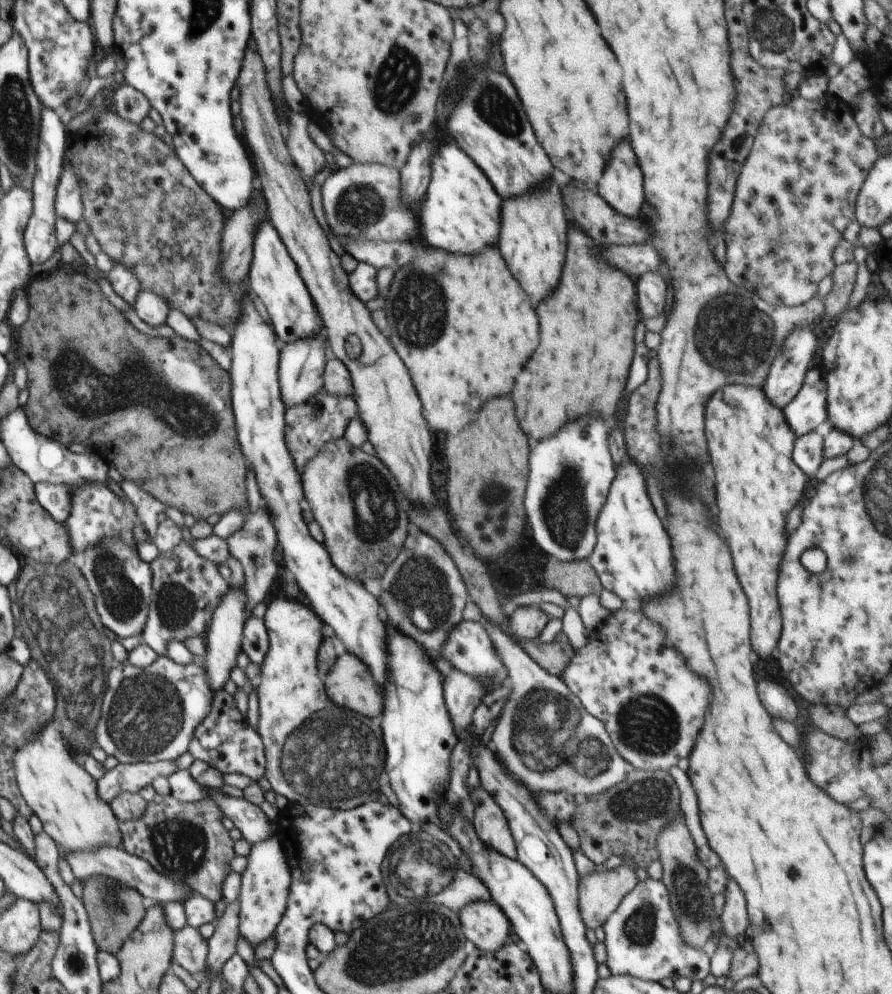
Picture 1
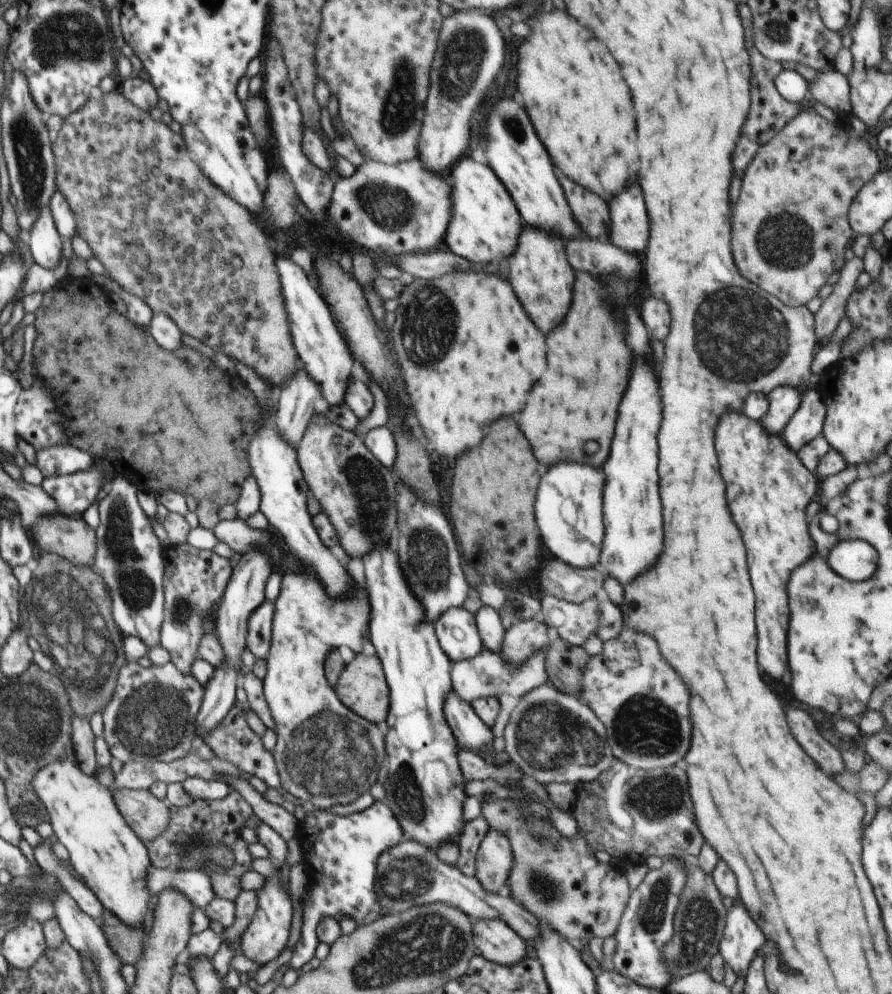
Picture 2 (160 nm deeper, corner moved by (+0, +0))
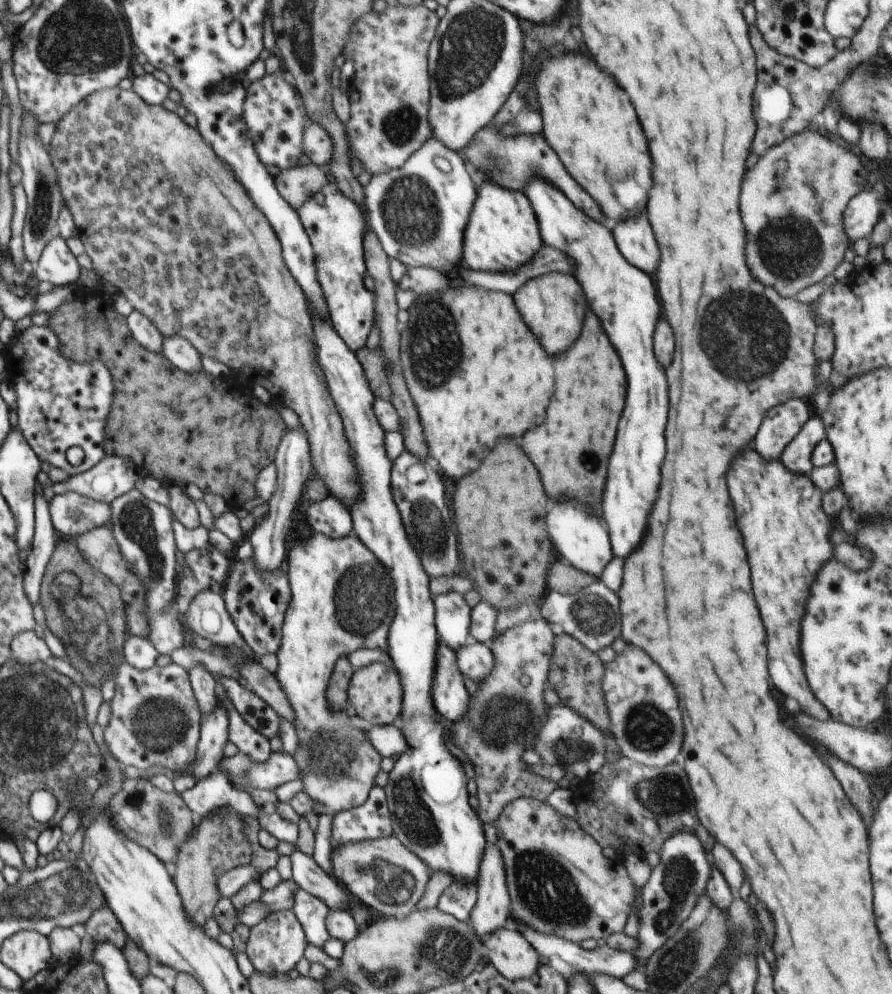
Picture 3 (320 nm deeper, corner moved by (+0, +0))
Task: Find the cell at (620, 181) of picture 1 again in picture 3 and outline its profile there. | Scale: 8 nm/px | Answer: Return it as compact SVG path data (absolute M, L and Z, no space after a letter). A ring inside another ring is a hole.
M646 216L620 222L612 234L622 256L632 262L632 266L648 274L656 272L656 266L660 262L660 250Z

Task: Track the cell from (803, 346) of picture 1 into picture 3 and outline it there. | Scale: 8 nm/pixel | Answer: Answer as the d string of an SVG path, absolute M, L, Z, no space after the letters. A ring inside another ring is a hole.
M792 399L776 405L768 412L754 438L756 452L764 460L778 461L809 418L805 400Z

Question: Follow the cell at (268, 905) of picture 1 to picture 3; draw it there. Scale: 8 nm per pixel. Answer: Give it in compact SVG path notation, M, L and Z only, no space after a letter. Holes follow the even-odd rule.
M292 910L272 911L262 922L250 928L245 954L255 971L266 975L287 974L302 960L308 945L304 930Z

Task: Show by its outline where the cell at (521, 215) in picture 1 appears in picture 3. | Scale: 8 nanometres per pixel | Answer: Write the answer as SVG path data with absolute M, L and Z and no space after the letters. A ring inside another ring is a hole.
M558 272L534 277L520 287L518 294L514 294L514 302L532 334L550 356L566 352L576 338L580 338L586 314L586 298L576 278Z

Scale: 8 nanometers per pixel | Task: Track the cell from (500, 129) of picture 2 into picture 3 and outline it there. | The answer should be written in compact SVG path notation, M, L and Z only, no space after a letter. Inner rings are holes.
M537 175L525 190L536 212L544 244L562 250L574 260L574 276L584 288L590 310L600 318L610 342L618 350L628 378L626 408L610 456L602 502L602 518L608 524L612 550L616 556L626 558L636 550L644 536L646 520L660 484L660 466L666 454L664 426L668 420L668 384L664 370L652 352L652 336L660 320L658 294L650 276L624 260L614 238L610 238L610 230L576 210L560 189Z

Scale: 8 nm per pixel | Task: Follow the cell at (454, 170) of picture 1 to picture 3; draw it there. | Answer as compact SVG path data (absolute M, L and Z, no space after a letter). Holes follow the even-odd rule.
M484 180L482 192L474 200L462 242L462 262L472 270L484 272L516 271L529 263L535 254L542 250L543 238L536 222L536 214L526 196L508 192L500 186L492 186L492 182Z

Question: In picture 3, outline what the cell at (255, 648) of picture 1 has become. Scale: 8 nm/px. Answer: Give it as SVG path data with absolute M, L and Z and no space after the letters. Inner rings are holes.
M252 557L236 559L231 563L231 571L222 596L232 622L253 653L259 658L278 652L282 642L284 614L292 600L288 574L280 567L265 571Z

